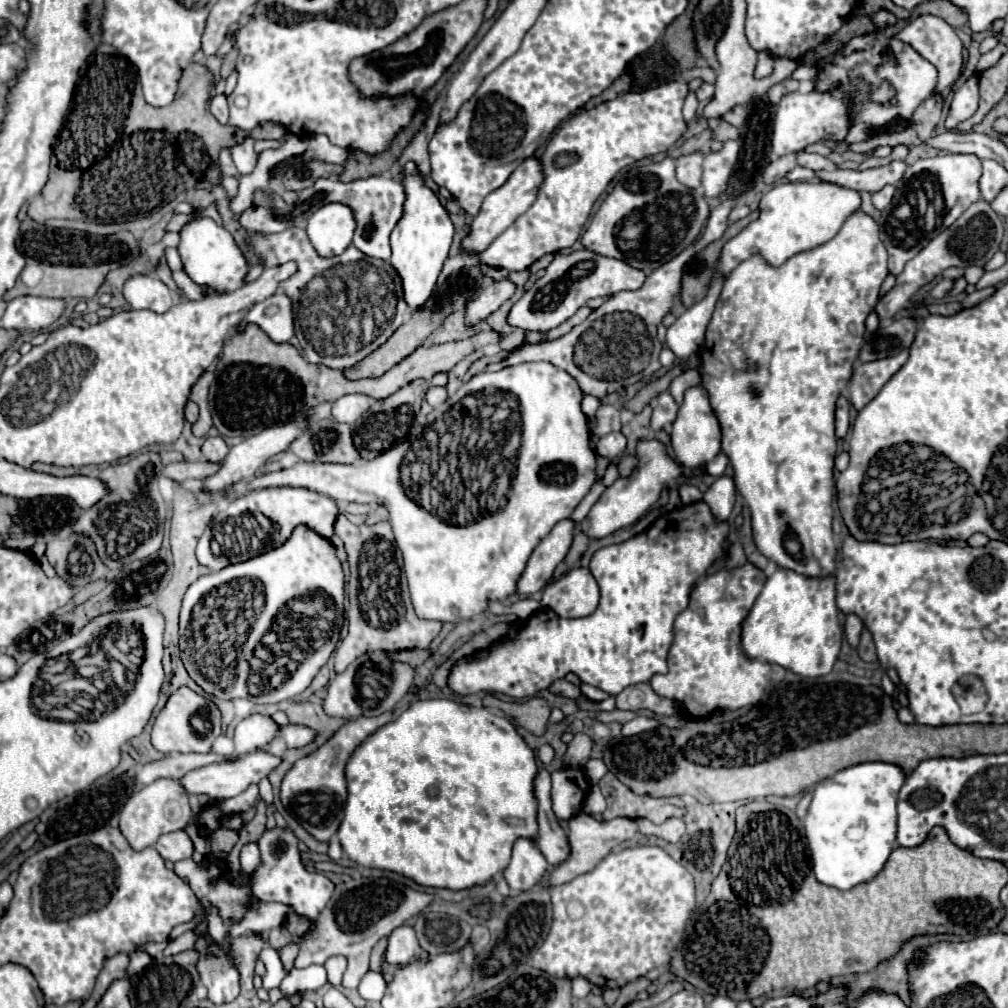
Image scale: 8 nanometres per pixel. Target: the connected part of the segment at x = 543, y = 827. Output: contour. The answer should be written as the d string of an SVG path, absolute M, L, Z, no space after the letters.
M542 768L534 782L534 794L538 798L538 848L550 867L560 865L569 855L567 834L554 810L550 798L550 774Z

